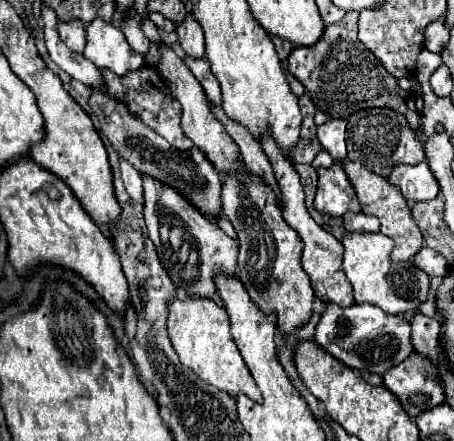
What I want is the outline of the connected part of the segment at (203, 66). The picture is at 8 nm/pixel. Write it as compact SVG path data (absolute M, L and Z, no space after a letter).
M186 55L184 57L184 63L194 73L194 77L200 81L200 85L204 87L208 101L212 101L214 105L220 105L222 103L220 101L220 85L218 85L218 81L216 81L216 77L214 77L214 73L210 69L210 61L206 57L194 59L194 57L188 57Z

